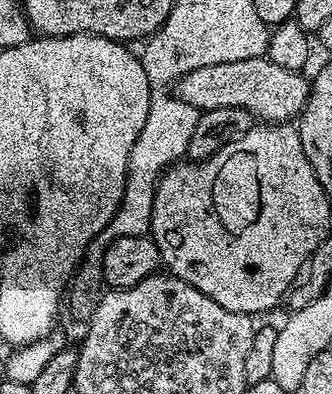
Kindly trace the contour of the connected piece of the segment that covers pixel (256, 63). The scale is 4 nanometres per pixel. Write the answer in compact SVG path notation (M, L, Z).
M268 56L239 59L235 63L215 63L211 67L195 67L195 71L187 71L187 75L179 78L172 86L171 92L178 101L202 111L215 107L239 107L252 113L254 118L261 120L262 117L265 120L262 122L265 123L289 123L289 120L292 122L305 108L309 98L311 81L308 76L304 77L305 75L304 72L288 70L287 67L273 63Z

